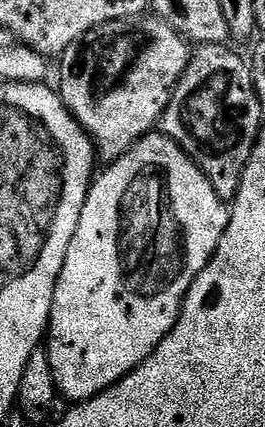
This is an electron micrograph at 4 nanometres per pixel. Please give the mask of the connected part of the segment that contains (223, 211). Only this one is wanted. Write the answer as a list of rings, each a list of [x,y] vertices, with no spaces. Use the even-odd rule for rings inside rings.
[[[151,132],[138,141],[124,156],[120,156],[116,161],[109,163],[106,171],[103,172],[93,181],[88,196],[84,200],[84,208],[80,212],[80,224],[76,224],[76,236],[72,236],[72,244],[68,244],[68,252],[64,256],[64,268],[60,272],[58,277],[58,283],[56,284],[56,292],[54,293],[54,299],[52,300],[52,312],[50,313],[50,324],[48,327],[48,333],[44,339],[44,349],[48,356],[48,364],[52,364],[52,376],[54,377],[54,383],[58,389],[59,395],[64,399],[67,398],[67,403],[81,404],[87,402],[90,398],[95,398],[100,392],[107,390],[109,386],[115,386],[118,381],[124,376],[131,374],[136,367],[145,360],[148,355],[154,351],[166,339],[168,332],[172,332],[172,328],[176,324],[178,314],[182,310],[182,302],[186,298],[186,294],[190,290],[190,285],[196,280],[196,276],[201,272],[208,264],[208,260],[216,252],[216,248],[220,244],[220,236],[224,236],[224,232],[228,228],[230,223],[230,206],[220,196],[216,196],[216,188],[212,188],[212,184],[208,180],[208,176],[204,176],[204,172],[198,167],[197,162],[193,162],[190,157],[185,154],[184,151],[179,148],[174,141],[166,137],[161,132]]]

